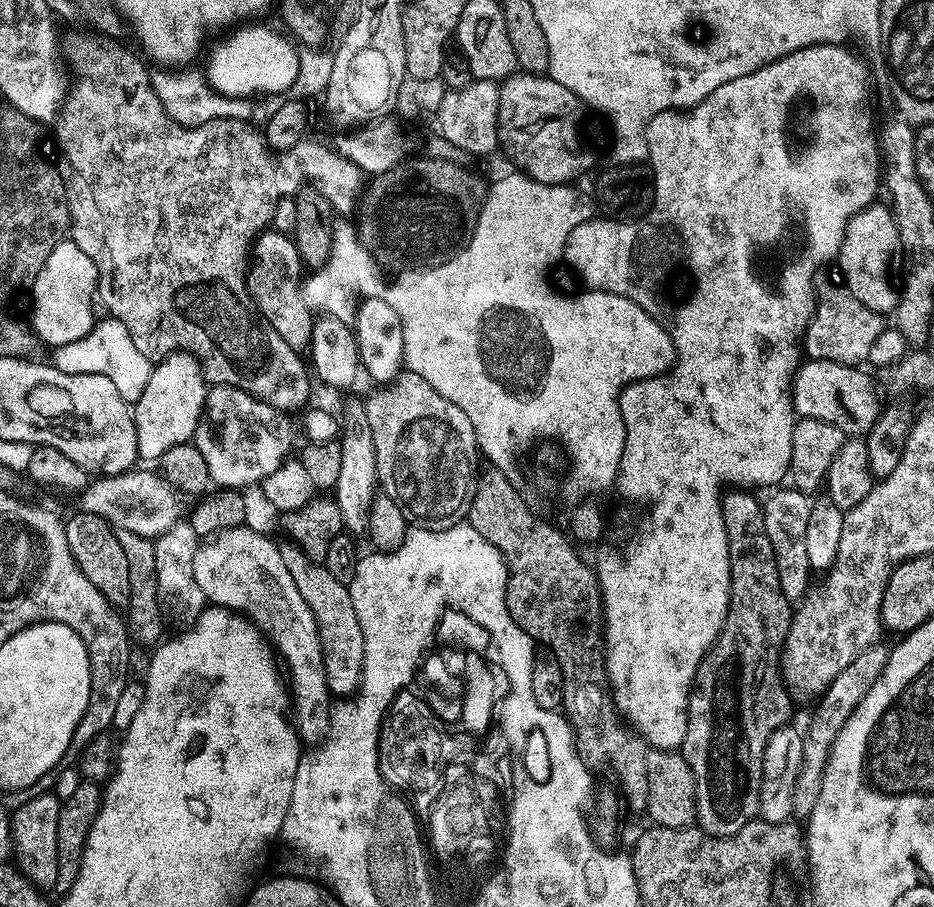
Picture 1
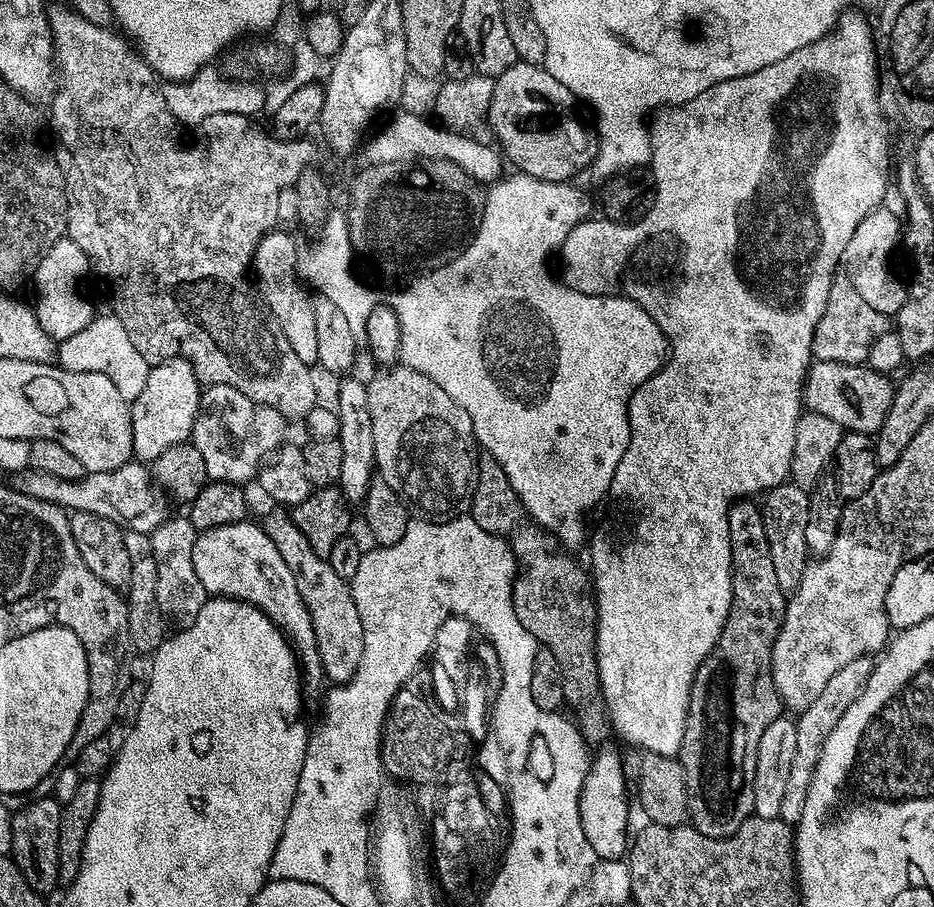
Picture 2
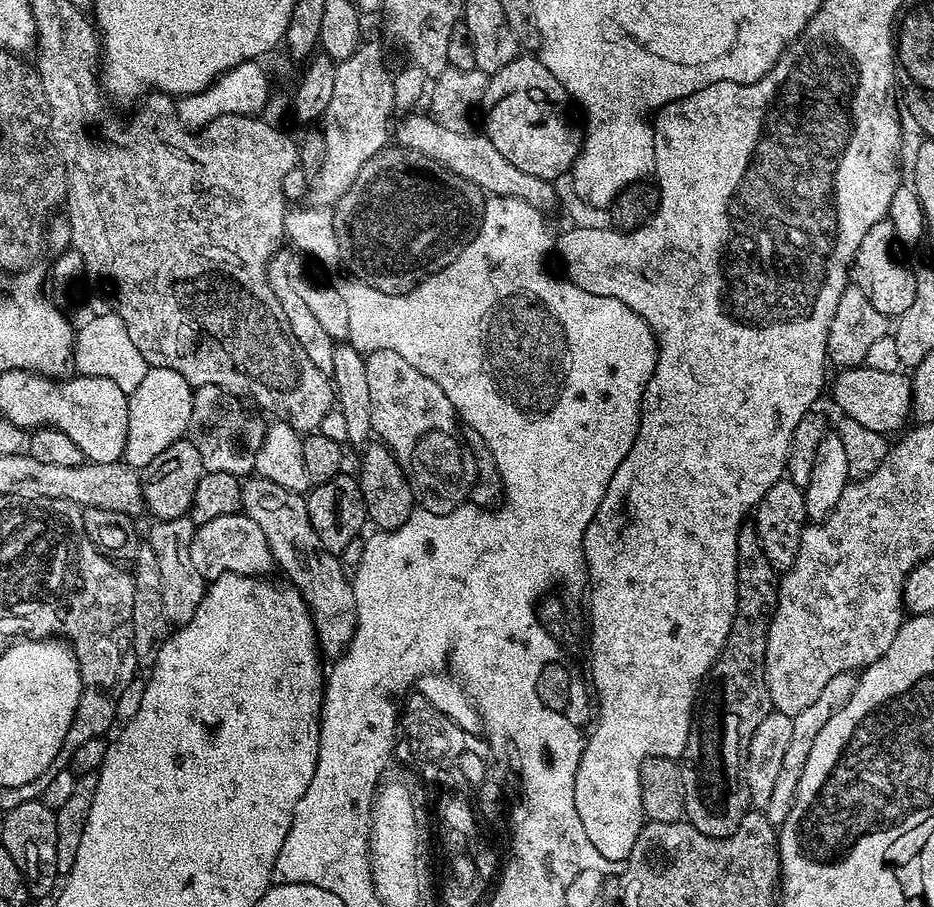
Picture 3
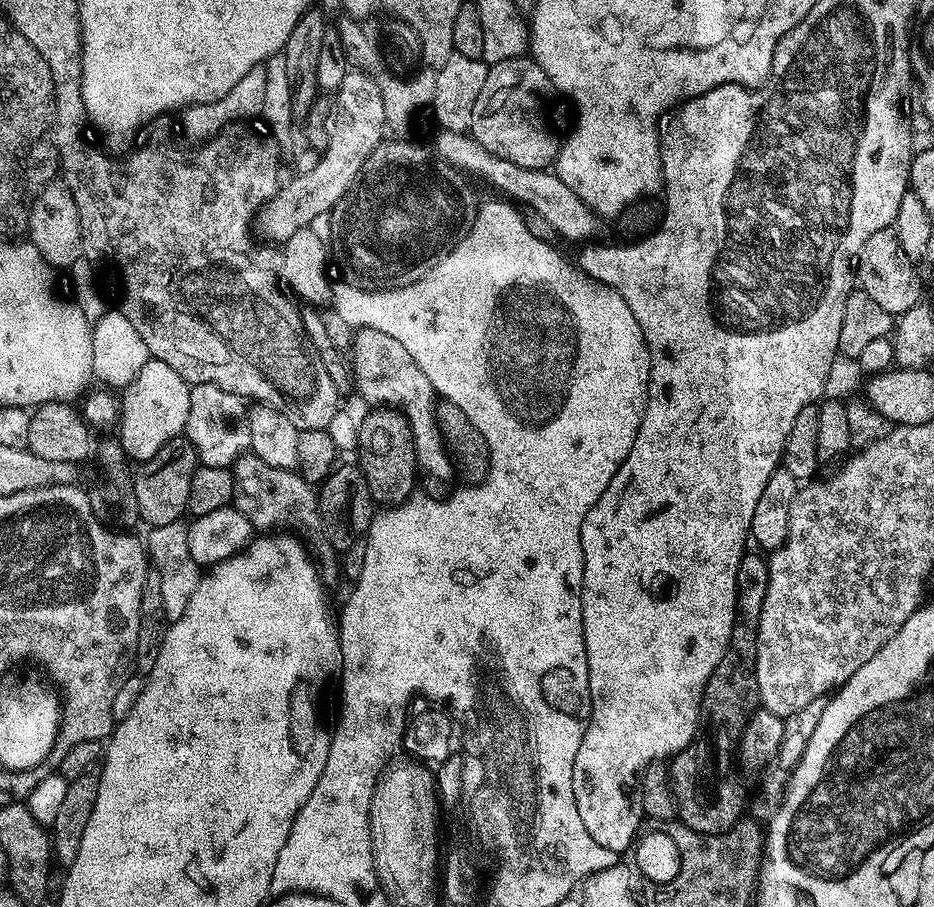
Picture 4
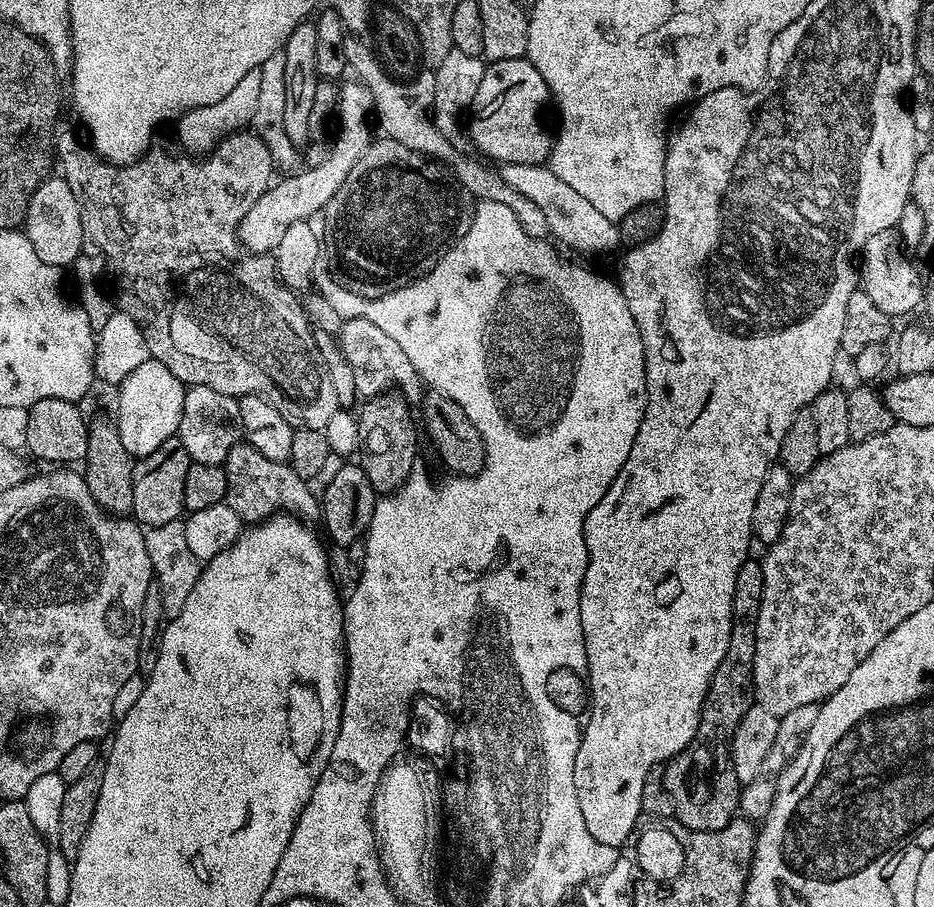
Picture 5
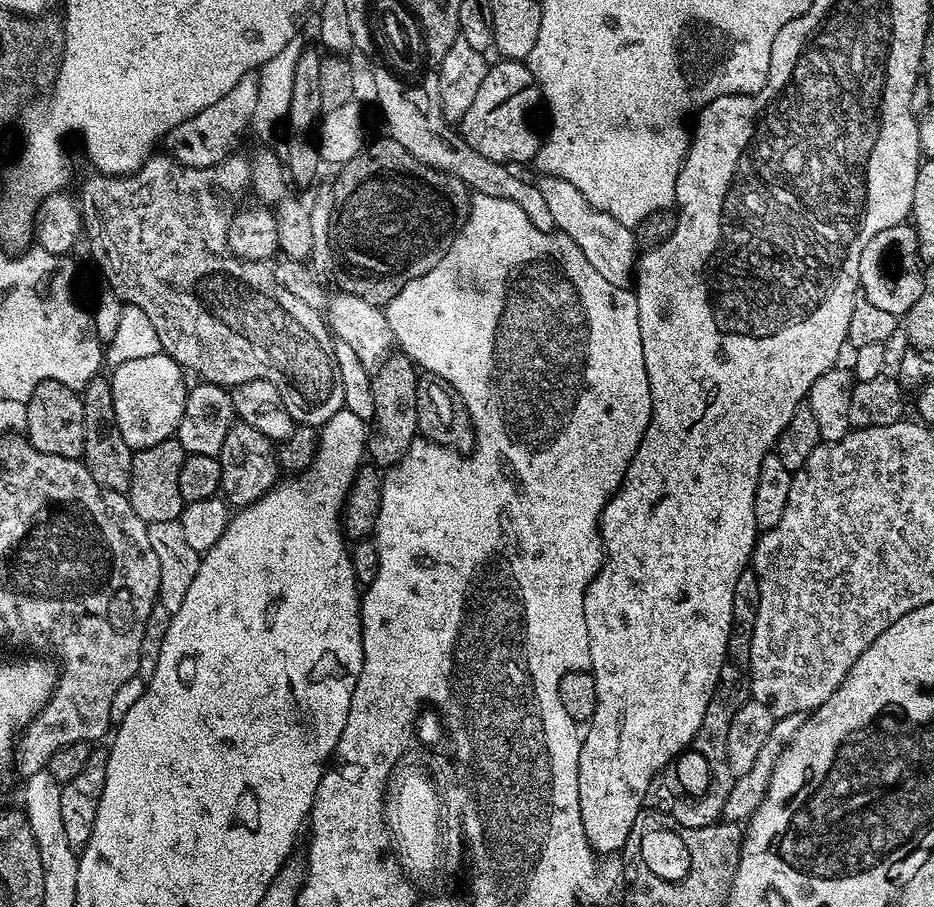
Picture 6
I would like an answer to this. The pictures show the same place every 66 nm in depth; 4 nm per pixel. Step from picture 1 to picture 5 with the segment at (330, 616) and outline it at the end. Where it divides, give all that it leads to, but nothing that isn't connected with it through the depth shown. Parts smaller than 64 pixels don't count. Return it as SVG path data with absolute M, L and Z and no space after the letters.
M238 442L226 454L223 465L226 474L226 494L224 500L240 517L254 522L259 522L273 514L291 514L297 518L303 518L305 521L312 522L318 516L318 496L311 492L309 481L303 480L297 472L287 463L279 460L271 460L262 455L253 444L247 442Z

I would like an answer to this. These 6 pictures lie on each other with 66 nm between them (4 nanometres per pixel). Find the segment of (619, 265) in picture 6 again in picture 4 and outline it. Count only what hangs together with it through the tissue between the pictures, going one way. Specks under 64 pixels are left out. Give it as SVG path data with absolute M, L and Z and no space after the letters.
M443 130L437 131L437 133L434 152L445 165L451 166L469 177L481 176L490 187L500 191L497 193L501 197L512 202L519 202L525 209L533 208L531 211L544 218L550 226L554 226L565 241L585 241L588 238L586 236L595 230L597 221L594 219L592 209L587 208L580 201L578 194L574 194L574 190L570 190L570 186L566 186L566 182L562 182L555 171L542 168L530 170L526 166L514 166L514 162L506 162L506 158L498 158L494 154L490 154L490 150L486 150L486 146L479 144L471 134Z

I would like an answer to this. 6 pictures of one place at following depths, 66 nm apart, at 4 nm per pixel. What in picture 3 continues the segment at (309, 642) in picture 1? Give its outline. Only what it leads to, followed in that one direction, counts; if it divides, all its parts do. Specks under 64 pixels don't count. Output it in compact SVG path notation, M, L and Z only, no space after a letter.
M240 512L225 514L222 518L214 518L211 522L199 525L194 534L194 542L190 542L190 558L194 561L198 574L202 574L208 582L226 574L263 577L274 568L266 534L262 534L262 529L258 522L254 522L254 518Z

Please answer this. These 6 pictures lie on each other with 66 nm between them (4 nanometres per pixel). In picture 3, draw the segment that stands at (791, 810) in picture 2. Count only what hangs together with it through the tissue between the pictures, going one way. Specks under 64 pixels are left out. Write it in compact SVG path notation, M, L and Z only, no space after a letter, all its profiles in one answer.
M854 672L837 674L823 688L822 694L818 694L818 698L814 698L814 702L810 706L806 706L806 710L802 710L802 714L792 717L794 730L790 737L790 747L786 750L786 758L782 758L782 770L774 782L774 790L770 790L768 804L762 810L771 824L779 826L786 822L786 818L794 806L794 798L798 790L798 782L802 778L802 770L806 770L806 760L810 758L810 750L814 747L814 738L818 738L822 726L826 726L826 722L830 722L830 718L834 718L834 714L838 714L838 710L842 710L842 706L846 706L846 702L850 702L850 694L854 694L857 679L857 673Z

